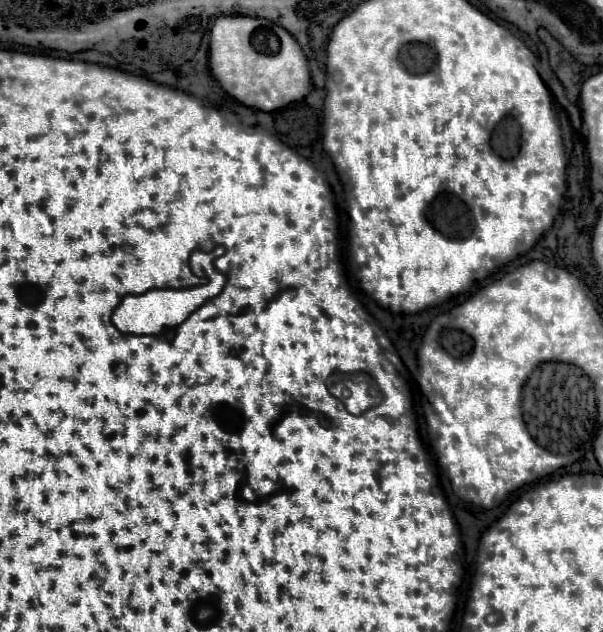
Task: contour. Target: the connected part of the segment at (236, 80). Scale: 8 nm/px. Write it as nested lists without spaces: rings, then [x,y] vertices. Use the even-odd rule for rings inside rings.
[[[221,15],[213,23],[209,39],[209,69],[213,77],[231,97],[247,107],[275,111],[305,99],[313,89],[303,49],[283,27],[269,19]]]

